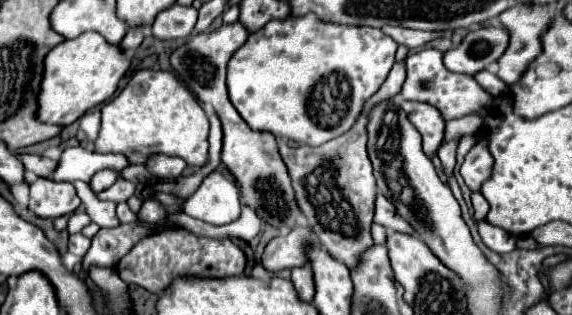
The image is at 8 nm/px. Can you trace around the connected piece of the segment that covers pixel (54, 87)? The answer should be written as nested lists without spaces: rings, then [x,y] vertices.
[[[85,32],[55,46],[45,58],[39,94],[39,118],[49,124],[69,126],[87,110],[107,102],[131,66],[129,54],[119,44],[107,44],[99,32]]]

